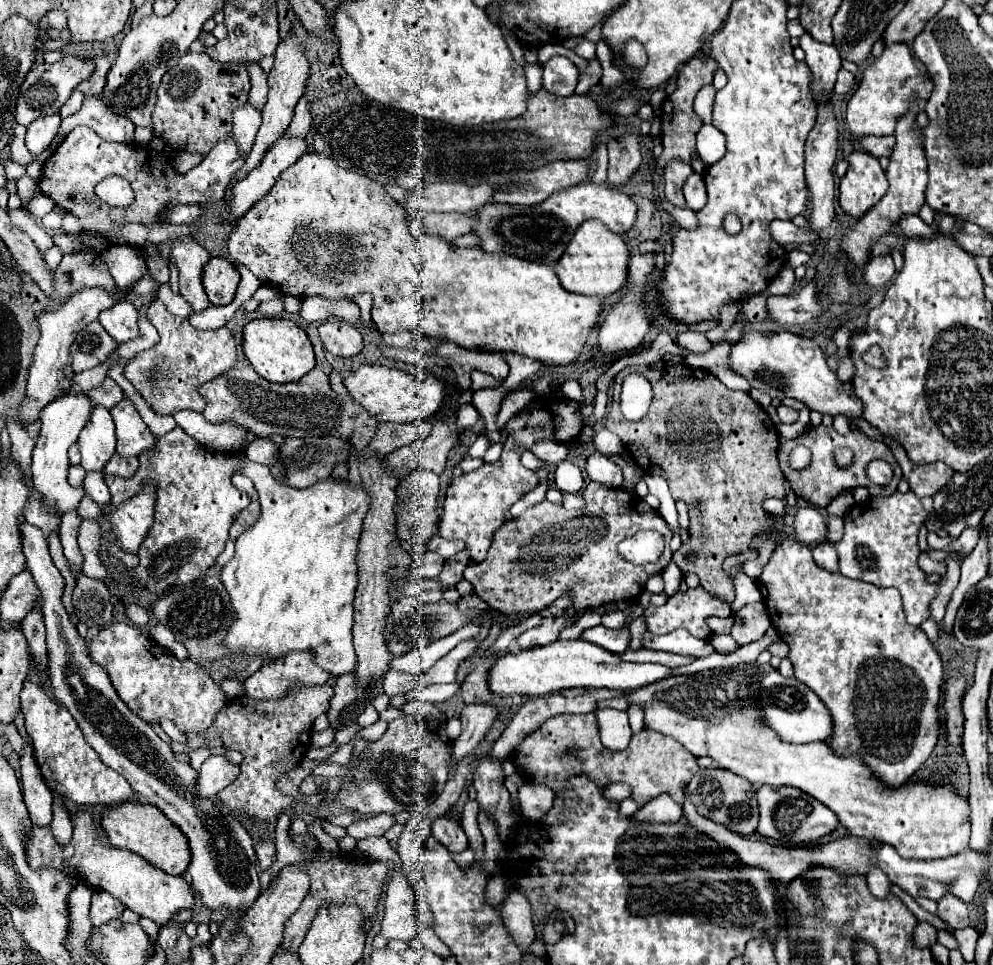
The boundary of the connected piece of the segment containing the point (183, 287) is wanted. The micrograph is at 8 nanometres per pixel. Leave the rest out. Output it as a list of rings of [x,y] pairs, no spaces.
[[[193,237],[173,239],[171,261],[179,269],[179,295],[187,299],[197,313],[209,307],[209,299],[201,285],[201,273],[209,259],[209,253]]]

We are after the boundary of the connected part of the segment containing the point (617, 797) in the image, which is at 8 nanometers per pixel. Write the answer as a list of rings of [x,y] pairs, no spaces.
[[[611,783],[605,787],[605,797],[611,801],[623,801],[631,795],[631,787],[627,783]]]

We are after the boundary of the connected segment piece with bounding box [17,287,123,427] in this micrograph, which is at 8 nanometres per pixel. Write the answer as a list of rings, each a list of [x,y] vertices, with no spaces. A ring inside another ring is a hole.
[[[99,287],[95,289],[87,289],[77,293],[75,297],[67,299],[59,309],[55,311],[47,311],[39,317],[39,329],[41,329],[41,337],[39,343],[35,347],[35,355],[33,355],[33,363],[29,367],[29,381],[27,381],[27,399],[23,401],[19,407],[19,425],[27,427],[31,423],[35,423],[39,419],[39,411],[51,403],[53,399],[59,399],[61,395],[65,395],[71,389],[71,377],[73,377],[73,369],[71,369],[71,355],[69,355],[69,347],[75,341],[75,335],[91,321],[95,321],[99,317],[101,311],[105,311],[107,307],[111,307],[123,293],[117,291],[115,297],[109,297],[107,291],[99,291]]]

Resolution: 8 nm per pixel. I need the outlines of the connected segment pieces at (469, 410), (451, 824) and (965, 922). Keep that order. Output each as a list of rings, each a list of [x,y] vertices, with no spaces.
[[[461,405],[461,409],[457,411],[457,417],[455,417],[459,435],[469,433],[475,427],[477,419],[479,419],[479,413],[477,413],[477,409],[473,405]]]
[[[439,817],[431,825],[431,835],[439,839],[451,853],[461,853],[467,849],[467,837],[459,825],[449,817]]]
[[[945,895],[937,903],[937,915],[947,921],[953,929],[965,929],[969,927],[969,915],[967,915],[967,905],[955,899],[953,895]]]

